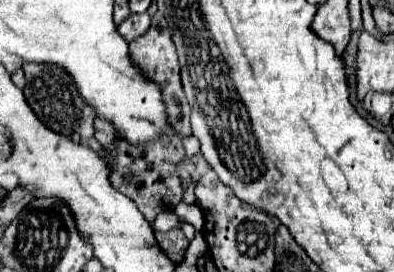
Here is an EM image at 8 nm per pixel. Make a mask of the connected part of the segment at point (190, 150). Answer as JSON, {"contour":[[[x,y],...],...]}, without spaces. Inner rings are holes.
{"contour":[[[179,135],[179,137],[181,137],[181,141],[183,141],[183,149],[185,149],[185,157],[183,157],[183,159],[195,157],[195,155],[199,153],[201,143],[199,143],[193,135]]]}

